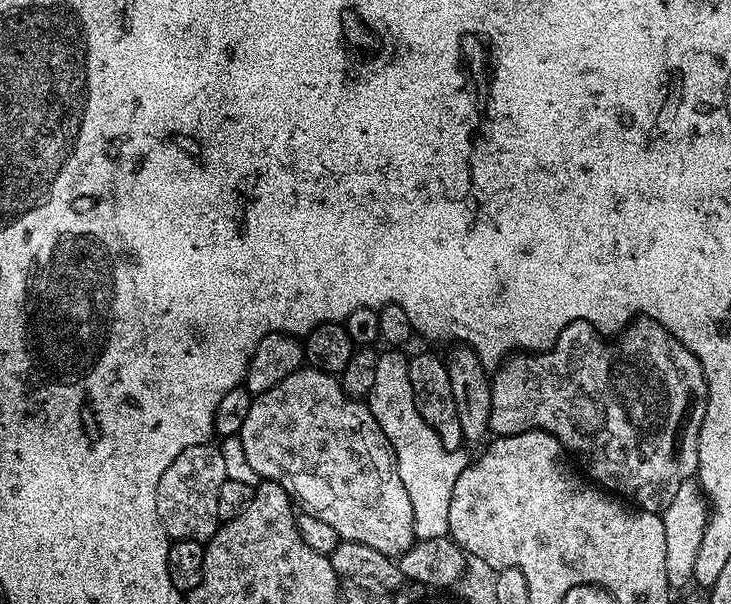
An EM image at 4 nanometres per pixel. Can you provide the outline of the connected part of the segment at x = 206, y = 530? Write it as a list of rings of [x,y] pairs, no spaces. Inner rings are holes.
[[[209,442],[182,450],[182,454],[170,462],[166,474],[162,474],[162,482],[158,482],[158,518],[173,541],[207,542],[221,523],[218,518],[218,490],[222,490],[222,482],[229,479],[230,472],[223,454],[214,445]]]

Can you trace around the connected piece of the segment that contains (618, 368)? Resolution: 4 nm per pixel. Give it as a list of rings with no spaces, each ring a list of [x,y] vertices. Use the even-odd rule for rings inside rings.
[[[637,318],[613,340],[602,338],[601,333],[597,332],[591,324],[579,320],[576,324],[566,326],[566,330],[562,330],[562,334],[557,338],[556,345],[549,348],[548,351],[509,356],[503,364],[499,365],[498,371],[491,377],[491,381],[492,405],[490,406],[488,426],[493,437],[513,436],[533,430],[548,432],[575,459],[577,456],[584,463],[585,469],[583,468],[583,471],[599,487],[631,502],[635,507],[643,508],[646,512],[662,513],[664,508],[670,505],[670,500],[677,493],[678,486],[696,476],[696,467],[698,466],[698,442],[696,439],[700,433],[704,411],[708,405],[708,384],[704,380],[704,371],[696,355],[686,346],[682,346],[682,342],[678,338],[674,338],[672,332],[667,332],[657,320]]]

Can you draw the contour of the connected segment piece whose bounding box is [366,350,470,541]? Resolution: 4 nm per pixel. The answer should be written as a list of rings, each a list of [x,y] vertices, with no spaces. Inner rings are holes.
[[[384,350],[376,357],[374,386],[370,386],[366,397],[369,410],[374,414],[382,434],[386,434],[388,445],[396,458],[398,478],[410,494],[410,506],[414,506],[414,534],[416,540],[442,538],[448,535],[450,526],[450,494],[458,474],[468,467],[470,456],[463,447],[444,448],[438,434],[416,414],[416,403],[412,397],[409,357],[400,350]]]

